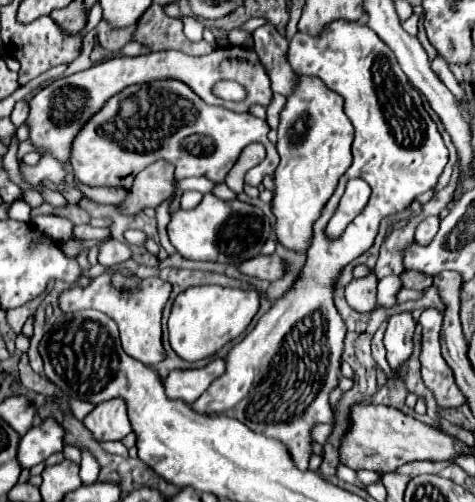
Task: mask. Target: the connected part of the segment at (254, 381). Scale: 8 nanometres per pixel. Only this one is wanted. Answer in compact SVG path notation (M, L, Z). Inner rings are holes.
M338 20L328 24L326 32L318 38L298 32L290 40L288 58L294 74L320 78L330 90L344 98L346 116L356 130L352 144L354 162L314 224L314 238L306 252L306 264L300 276L256 322L244 340L232 346L226 358L224 376L214 380L192 408L200 414L222 416L232 410L232 416L250 430L284 442L296 468L308 470L312 456L310 432L314 424L334 424L328 398L338 386L346 336L346 324L332 298L334 284L342 270L374 244L382 218L402 212L416 196L434 190L448 162L448 150L436 124L422 106L420 92L408 82L394 52L366 24ZM350 178L362 178L368 182L372 196L366 208L338 238L328 238L324 228Z

